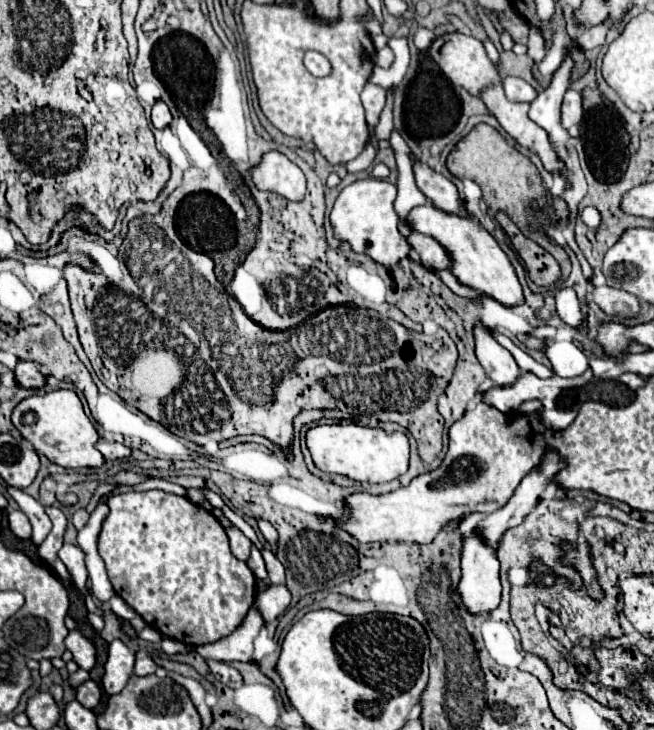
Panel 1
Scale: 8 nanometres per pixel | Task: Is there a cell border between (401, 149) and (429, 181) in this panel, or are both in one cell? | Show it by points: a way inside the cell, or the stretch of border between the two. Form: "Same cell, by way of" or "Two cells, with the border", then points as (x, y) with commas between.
Two cells, with the border (411, 153), (409, 157), (412, 161), (416, 186), (426, 196), (429, 203)

